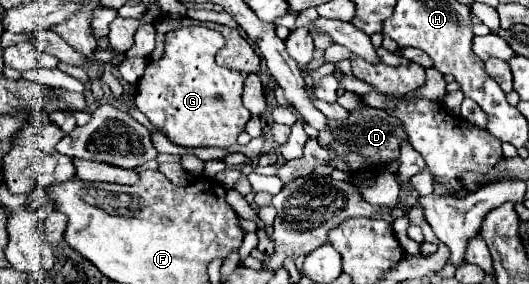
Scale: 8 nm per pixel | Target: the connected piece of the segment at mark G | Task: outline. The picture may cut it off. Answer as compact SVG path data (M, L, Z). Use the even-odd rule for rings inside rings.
M203 24L167 32L161 60L149 62L137 82L137 108L177 146L231 146L251 118L241 102L245 76L215 64L215 54L224 43L217 30Z

